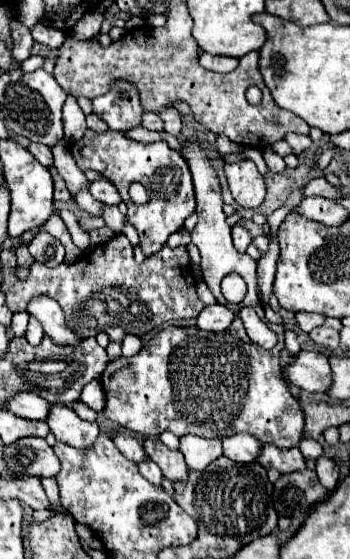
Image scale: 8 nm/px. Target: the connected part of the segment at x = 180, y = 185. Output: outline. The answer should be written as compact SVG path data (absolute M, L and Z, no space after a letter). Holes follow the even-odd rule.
M87 131L81 141L73 143L71 153L83 171L93 169L119 189L123 201L129 207L127 221L137 229L145 257L157 253L167 243L167 237L179 231L183 227L183 221L195 211L195 193L189 165L165 141L137 143L119 131L107 131L101 135L97 135L95 131ZM135 181L139 181L147 189L147 205L135 205L129 199L129 185Z

